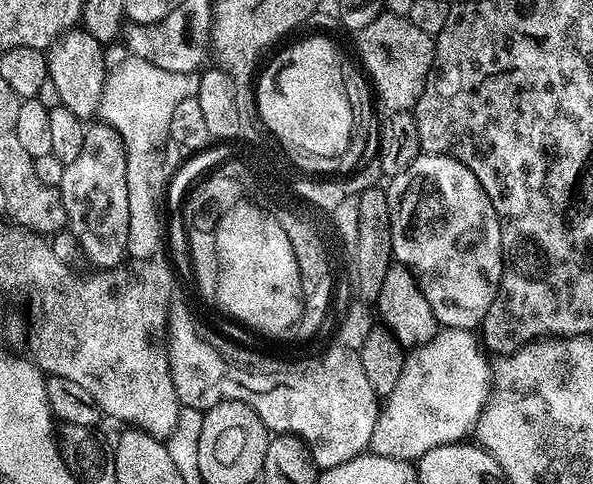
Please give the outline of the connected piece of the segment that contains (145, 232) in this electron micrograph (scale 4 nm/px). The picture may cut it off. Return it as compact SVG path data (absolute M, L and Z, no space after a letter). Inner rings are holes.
M129 56L128 61L124 61L116 70L109 72L104 79L104 86L102 87L102 99L100 100L100 111L98 114L99 120L103 124L108 125L120 137L124 147L124 159L126 161L126 191L130 195L130 227L128 228L128 253L133 258L150 257L155 258L156 253L160 249L160 240L163 239L164 233L160 230L160 205L162 209L162 202L166 197L166 190L169 185L170 169L164 166L164 148L169 148L170 142L168 139L168 128L170 127L170 118L174 116L174 110L178 108L178 103L182 103L182 99L190 99L196 96L198 91L198 83L200 82L200 73L183 73L182 71L166 71L162 67L154 67L154 63L146 63L142 59Z

